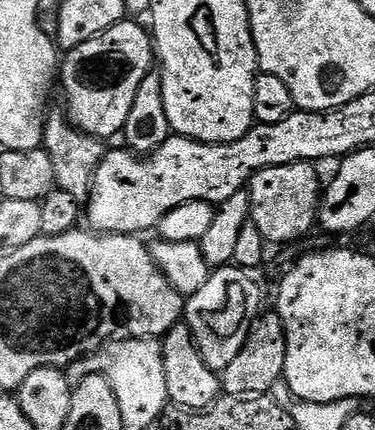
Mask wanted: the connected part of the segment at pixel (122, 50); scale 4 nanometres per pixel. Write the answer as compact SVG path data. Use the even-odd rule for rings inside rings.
M124 21L113 25L105 33L77 45L77 49L66 52L61 59L61 87L67 98L67 111L72 123L87 135L97 139L110 140L110 135L118 136L122 132L125 121L129 117L129 109L133 109L133 97L137 97L137 89L147 75L152 74L151 62L156 62L157 56L153 46L152 36L148 28L139 21Z

